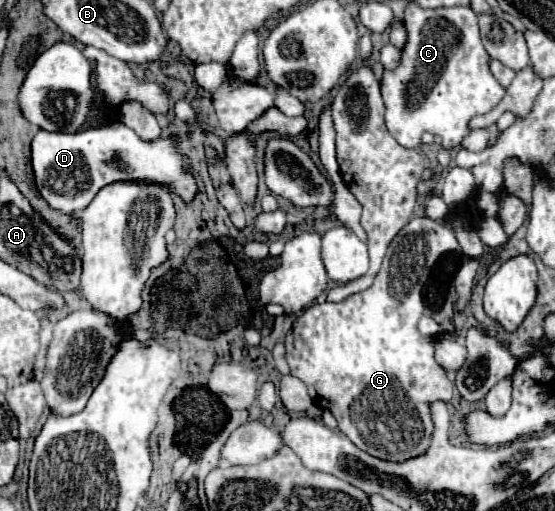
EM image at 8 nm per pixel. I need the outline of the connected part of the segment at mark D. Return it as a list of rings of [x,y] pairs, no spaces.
[[[113,122],[101,128],[87,128],[75,134],[41,130],[33,138],[31,164],[35,168],[35,184],[51,208],[65,214],[85,210],[97,192],[113,182],[143,182],[163,184],[171,194],[191,202],[197,194],[197,178],[179,150],[177,136],[161,136],[143,142],[123,122]]]

